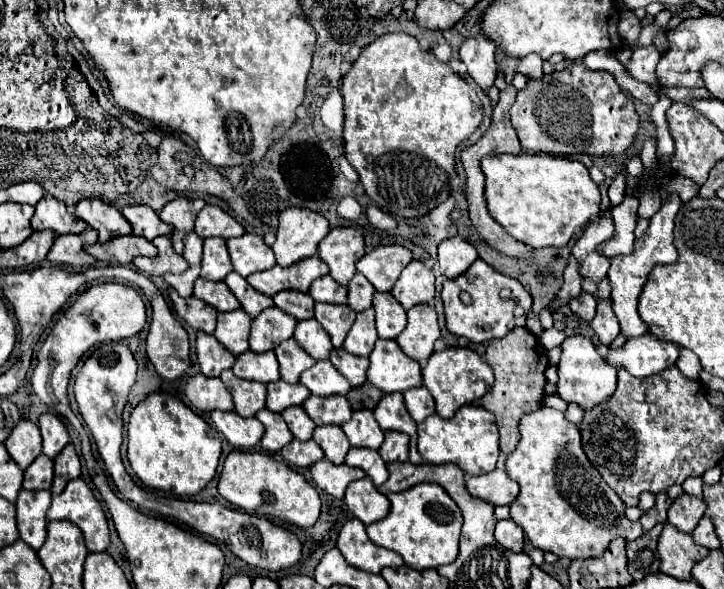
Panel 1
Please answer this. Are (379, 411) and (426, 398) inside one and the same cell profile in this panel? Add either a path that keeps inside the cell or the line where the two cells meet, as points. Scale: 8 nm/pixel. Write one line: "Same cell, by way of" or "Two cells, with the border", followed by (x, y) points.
Two cells, with the border (403, 393), (403, 399), (406, 408), (408, 409), (410, 416), (412, 416), (412, 418), (417, 423)

